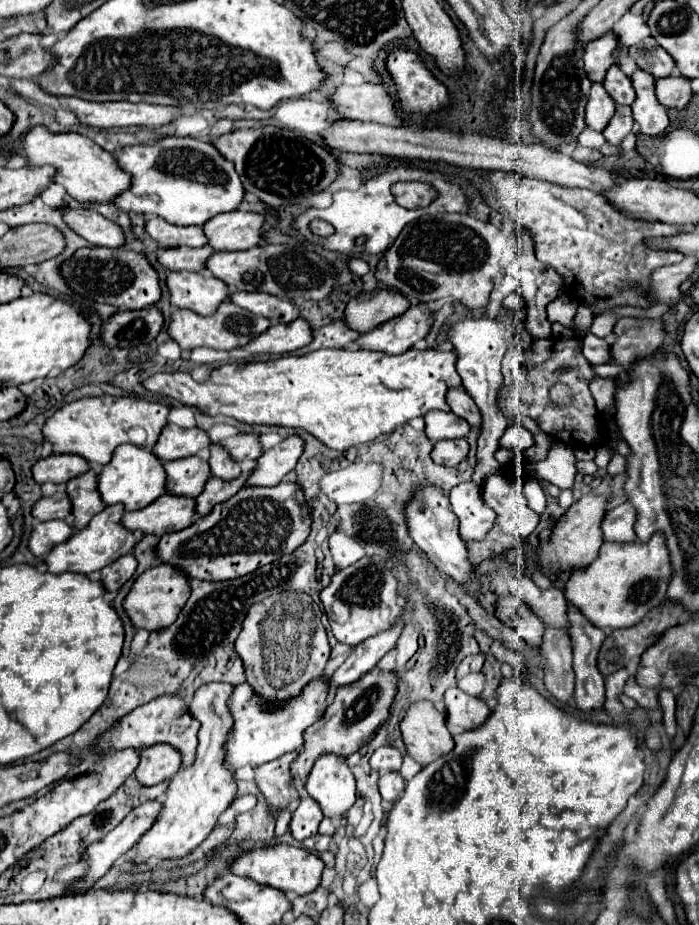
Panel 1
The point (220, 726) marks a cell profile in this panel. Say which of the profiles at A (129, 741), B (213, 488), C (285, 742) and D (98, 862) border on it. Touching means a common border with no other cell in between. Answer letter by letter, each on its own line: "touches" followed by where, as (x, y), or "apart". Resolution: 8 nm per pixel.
A: touches (197, 735)
B: apart
C: touches (229, 730)
D: touches (150, 828)

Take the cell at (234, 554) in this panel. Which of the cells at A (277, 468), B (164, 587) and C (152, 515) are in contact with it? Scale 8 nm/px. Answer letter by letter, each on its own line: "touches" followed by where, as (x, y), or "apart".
A: touches (263, 485)
B: touches (176, 567)
C: touches (180, 529)

